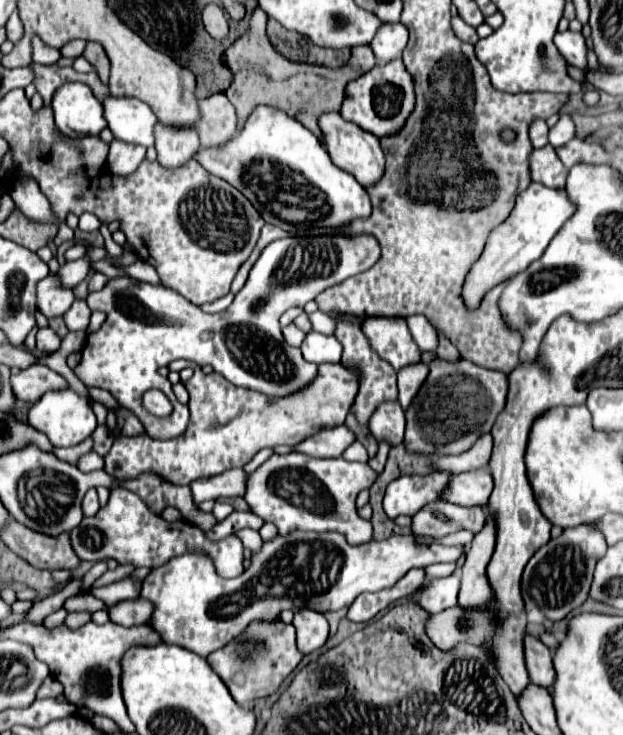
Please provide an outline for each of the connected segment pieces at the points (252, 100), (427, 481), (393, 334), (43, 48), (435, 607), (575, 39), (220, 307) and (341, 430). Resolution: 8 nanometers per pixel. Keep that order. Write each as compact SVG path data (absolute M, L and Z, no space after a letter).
M255 9L251 17L249 31L235 41L227 51L225 51L225 61L227 67L233 71L233 83L227 89L229 101L237 109L237 131L243 129L243 123L247 117L253 113L257 105L267 105L285 111L299 123L303 123L307 129L311 129L319 141L325 145L323 133L319 129L319 117L327 111L341 111L343 99L345 99L345 87L349 81L359 79L361 75L369 73L375 67L375 55L371 47L357 47L353 49L353 55L349 63L341 69L327 69L327 67L313 67L313 65L303 65L303 63L293 63L287 61L283 55L279 55L269 37L265 35L265 13L261 9Z
M449 471L431 475L403 475L389 483L383 509L395 519L399 515L415 515L425 503L439 499L441 487L449 481Z
M369 319L365 321L365 333L379 357L389 361L395 371L421 363L421 351L405 319Z
M31 43L33 45L33 51L31 51L31 57L33 57L33 63L39 63L39 65L53 65L57 63L57 59L61 57L59 49L53 49L53 47L47 47L45 43Z
M451 575L445 579L435 579L423 587L423 591L417 595L421 607L425 607L429 613L439 613L449 607L457 605L461 579L459 575Z
M563 31L555 35L555 45L569 65L585 69L587 67L587 45L581 33Z
M227 293L225 297L221 297L221 299L217 299L215 303L213 303L213 307L201 307L205 313L219 313L219 311L225 311L229 305L231 305L231 301L233 301L233 293Z
M337 425L333 429L323 429L299 445L293 447L293 451L313 455L313 457L341 457L341 453L355 441L355 435L345 427Z

